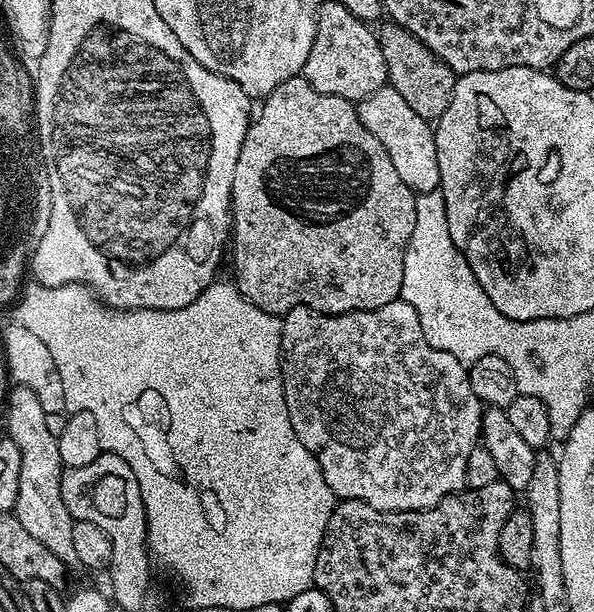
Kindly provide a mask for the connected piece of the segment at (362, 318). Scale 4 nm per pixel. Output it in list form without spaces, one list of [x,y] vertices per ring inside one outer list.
[[[398,300],[391,304],[383,304],[383,308],[378,310],[352,310],[350,314],[330,314],[312,306],[291,308],[281,318],[281,383],[285,389],[285,403],[287,404],[287,412],[291,416],[291,428],[295,428],[295,436],[299,436],[299,440],[303,440],[305,447],[315,456],[315,460],[323,472],[323,480],[327,480],[327,484],[338,499],[354,498],[355,500],[363,500],[367,504],[371,504],[371,508],[379,508],[380,510],[426,510],[435,504],[439,504],[439,500],[443,500],[449,494],[458,494],[461,490],[466,489],[467,456],[471,456],[471,448],[475,448],[479,444],[483,403],[472,391],[466,363],[460,362],[455,356],[451,356],[451,352],[443,352],[429,343],[423,336],[423,324],[419,324],[419,312],[415,312],[415,308],[411,304]]]

